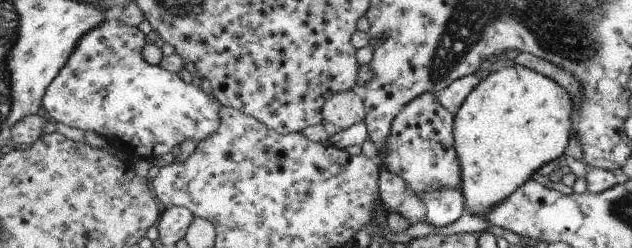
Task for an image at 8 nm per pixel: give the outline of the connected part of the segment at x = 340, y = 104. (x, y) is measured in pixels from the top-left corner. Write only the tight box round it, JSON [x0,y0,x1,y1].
[322,89,366,130]

